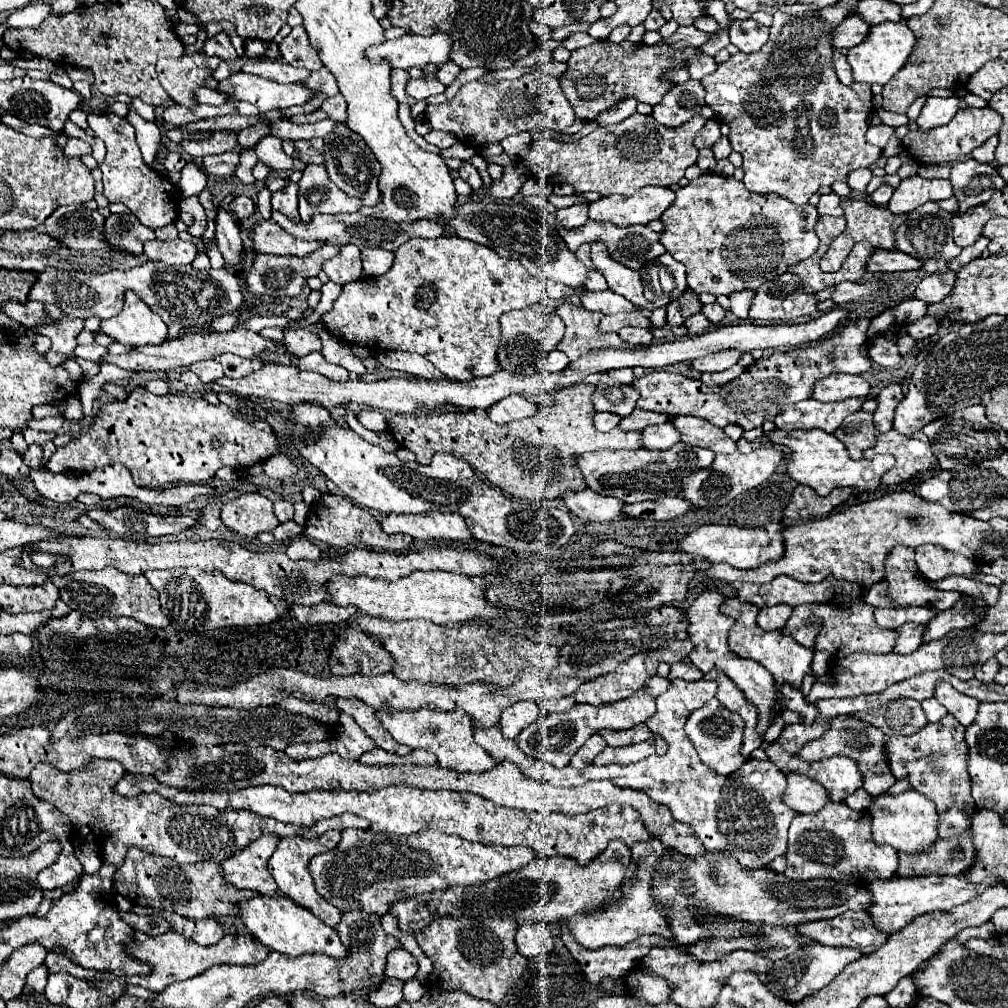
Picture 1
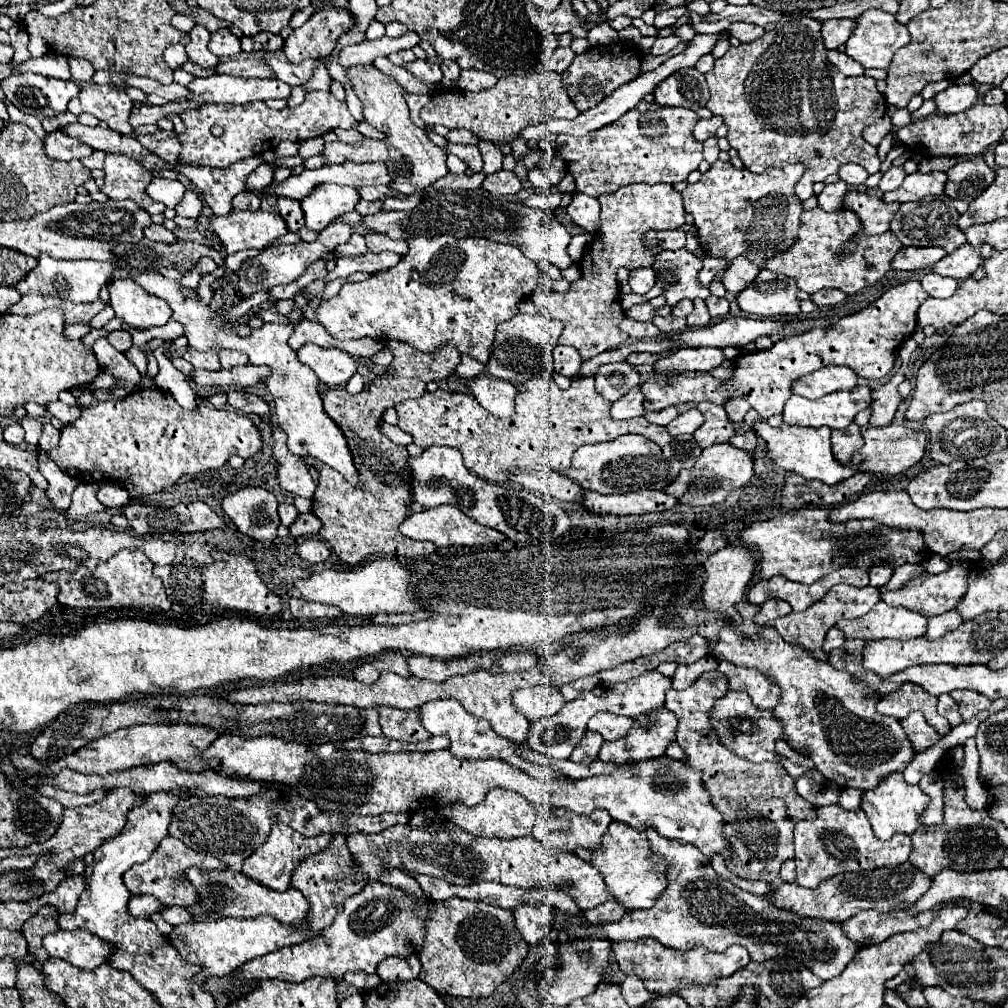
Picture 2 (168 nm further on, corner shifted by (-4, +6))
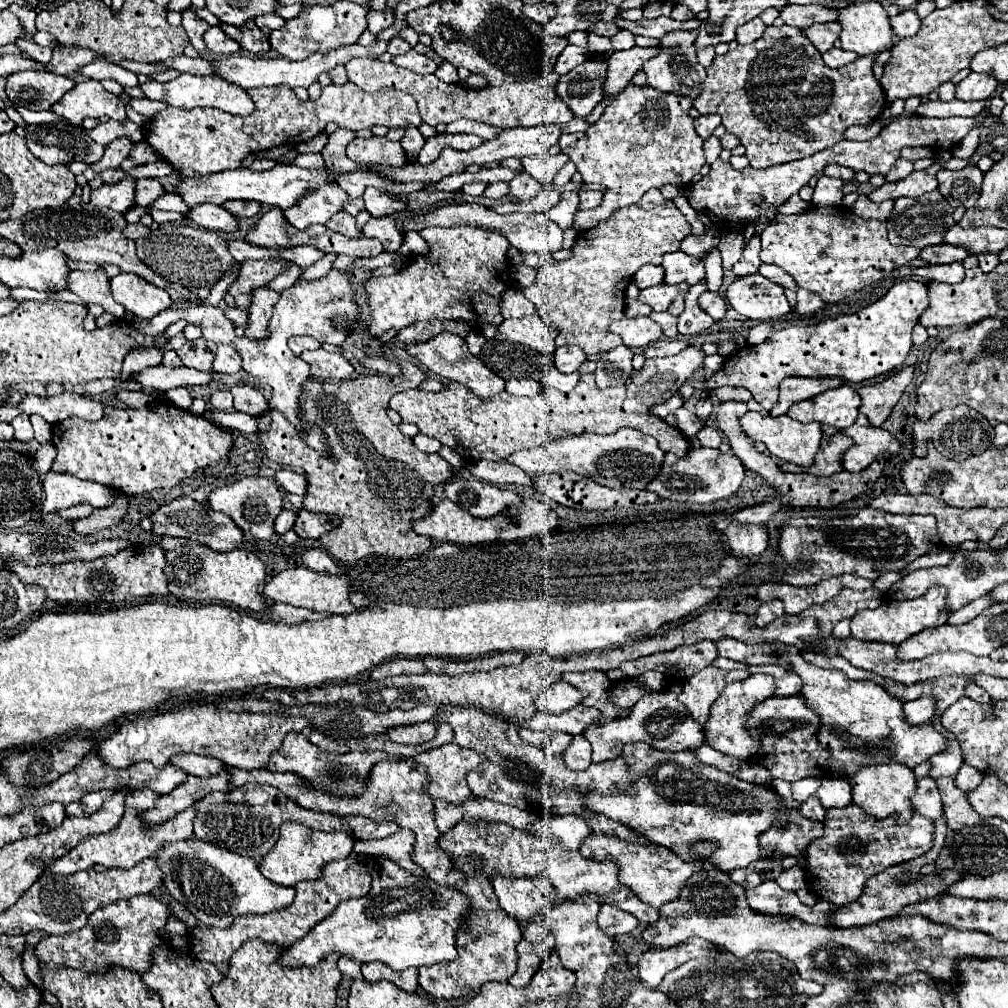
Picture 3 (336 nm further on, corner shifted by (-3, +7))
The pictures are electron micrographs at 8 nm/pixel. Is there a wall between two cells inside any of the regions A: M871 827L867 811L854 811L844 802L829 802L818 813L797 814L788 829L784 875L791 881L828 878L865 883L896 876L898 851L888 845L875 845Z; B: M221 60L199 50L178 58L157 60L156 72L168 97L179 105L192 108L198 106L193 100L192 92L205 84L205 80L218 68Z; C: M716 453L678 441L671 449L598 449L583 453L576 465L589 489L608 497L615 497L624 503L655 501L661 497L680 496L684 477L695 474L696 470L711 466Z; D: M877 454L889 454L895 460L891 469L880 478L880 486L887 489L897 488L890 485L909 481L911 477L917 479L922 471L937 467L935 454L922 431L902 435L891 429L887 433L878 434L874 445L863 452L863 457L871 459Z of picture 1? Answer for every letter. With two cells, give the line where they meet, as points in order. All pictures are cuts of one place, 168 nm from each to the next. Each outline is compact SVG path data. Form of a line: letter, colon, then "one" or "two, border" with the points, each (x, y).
A: one
B: one
C: one
D: one

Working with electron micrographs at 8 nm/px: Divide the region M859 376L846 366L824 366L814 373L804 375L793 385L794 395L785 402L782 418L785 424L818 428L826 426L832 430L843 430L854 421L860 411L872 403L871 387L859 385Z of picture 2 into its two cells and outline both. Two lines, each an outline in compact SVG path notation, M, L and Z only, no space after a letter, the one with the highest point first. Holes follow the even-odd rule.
M824 366L795 381L793 393L805 399L819 400L828 393L854 389L859 378L849 367Z
M859 385L849 391L828 393L819 400L809 400L794 394L785 402L782 418L787 425L813 428L826 426L832 430L843 430L854 421L857 413L871 406L872 391L873 389L867 385Z

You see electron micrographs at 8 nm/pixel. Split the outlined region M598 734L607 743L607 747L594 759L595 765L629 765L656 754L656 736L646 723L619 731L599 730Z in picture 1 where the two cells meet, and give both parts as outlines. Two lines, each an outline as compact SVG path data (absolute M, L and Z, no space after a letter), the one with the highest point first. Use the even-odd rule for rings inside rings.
M646 723L636 725L635 727L631 727L631 729L619 731L609 729L599 730L598 734L609 747L636 745L636 743L654 740L656 738Z
M654 740L643 741L636 745L627 745L622 747L605 747L602 753L596 757L593 764L598 766L618 764L629 765L638 763L650 755L656 754Z

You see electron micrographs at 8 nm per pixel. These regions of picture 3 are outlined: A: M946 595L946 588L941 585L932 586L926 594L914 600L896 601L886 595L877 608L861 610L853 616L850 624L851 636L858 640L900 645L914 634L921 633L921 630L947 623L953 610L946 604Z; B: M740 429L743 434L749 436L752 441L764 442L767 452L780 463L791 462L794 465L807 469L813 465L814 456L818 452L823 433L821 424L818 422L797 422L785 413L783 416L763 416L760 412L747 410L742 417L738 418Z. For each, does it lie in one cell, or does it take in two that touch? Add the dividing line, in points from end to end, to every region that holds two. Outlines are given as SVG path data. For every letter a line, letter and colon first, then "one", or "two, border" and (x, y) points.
A: one
B: one

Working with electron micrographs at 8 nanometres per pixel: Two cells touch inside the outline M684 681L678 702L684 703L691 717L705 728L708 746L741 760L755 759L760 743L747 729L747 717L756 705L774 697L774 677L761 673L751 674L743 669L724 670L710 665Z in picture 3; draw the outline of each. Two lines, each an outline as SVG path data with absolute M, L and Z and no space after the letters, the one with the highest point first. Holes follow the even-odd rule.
M710 665L685 679L679 701L684 703L689 714L704 727L709 717L710 707L719 694L730 683L749 678L751 672L743 669L724 670Z
M754 673L740 681L732 682L719 694L710 707L709 717L705 728L705 740L708 746L741 760L755 759L759 750L758 738L755 738L747 729L747 717L756 705L775 695L774 677L768 674Z

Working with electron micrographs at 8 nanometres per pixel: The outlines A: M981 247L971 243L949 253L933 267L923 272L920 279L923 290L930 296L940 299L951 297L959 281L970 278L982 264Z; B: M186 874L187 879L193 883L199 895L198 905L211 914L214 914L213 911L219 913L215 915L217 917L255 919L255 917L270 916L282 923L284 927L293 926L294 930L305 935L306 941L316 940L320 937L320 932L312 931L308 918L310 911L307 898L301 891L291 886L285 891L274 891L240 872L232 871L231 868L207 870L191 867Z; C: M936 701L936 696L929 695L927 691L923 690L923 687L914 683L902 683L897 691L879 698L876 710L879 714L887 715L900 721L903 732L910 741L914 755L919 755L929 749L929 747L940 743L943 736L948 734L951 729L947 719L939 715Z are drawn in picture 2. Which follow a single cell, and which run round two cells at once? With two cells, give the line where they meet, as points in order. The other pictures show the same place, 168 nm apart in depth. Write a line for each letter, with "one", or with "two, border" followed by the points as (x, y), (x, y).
A: two, border (929, 269), (936, 273), (953, 277), (957, 282)
B: one
C: two, border (901, 722), (912, 710), (917, 710), (942, 736)

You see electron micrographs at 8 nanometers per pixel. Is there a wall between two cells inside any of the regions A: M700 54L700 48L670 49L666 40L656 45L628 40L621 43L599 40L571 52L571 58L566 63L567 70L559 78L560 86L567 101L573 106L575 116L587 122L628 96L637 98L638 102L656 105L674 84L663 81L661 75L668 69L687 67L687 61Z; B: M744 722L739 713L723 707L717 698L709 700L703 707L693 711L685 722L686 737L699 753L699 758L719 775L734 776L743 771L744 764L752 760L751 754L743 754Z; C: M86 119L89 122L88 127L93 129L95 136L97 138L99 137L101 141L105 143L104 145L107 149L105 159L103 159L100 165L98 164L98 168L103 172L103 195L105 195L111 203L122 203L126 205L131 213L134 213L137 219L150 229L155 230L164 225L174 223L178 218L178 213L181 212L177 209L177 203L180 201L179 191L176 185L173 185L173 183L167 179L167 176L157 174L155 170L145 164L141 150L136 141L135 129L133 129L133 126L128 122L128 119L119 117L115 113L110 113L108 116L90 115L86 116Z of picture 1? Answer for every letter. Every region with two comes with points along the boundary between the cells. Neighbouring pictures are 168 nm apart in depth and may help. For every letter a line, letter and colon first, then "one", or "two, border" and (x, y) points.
A: one
B: one
C: one

